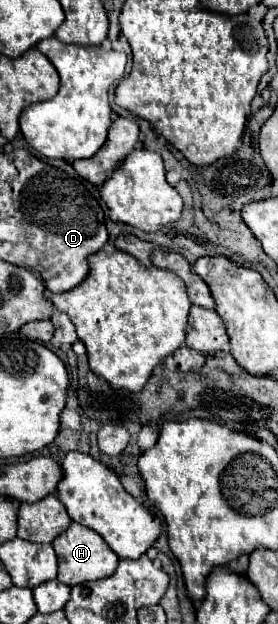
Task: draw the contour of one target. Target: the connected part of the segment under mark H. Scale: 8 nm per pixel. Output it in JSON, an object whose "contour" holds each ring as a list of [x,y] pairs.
{"contour":[[[72,522],[70,528],[52,542],[52,546],[58,556],[58,580],[68,586],[110,576],[116,570],[118,560],[120,560],[116,556],[116,552],[112,552],[112,548],[108,548],[108,544],[104,542],[104,538],[98,532],[84,528],[82,524],[76,524],[76,522]]]}

